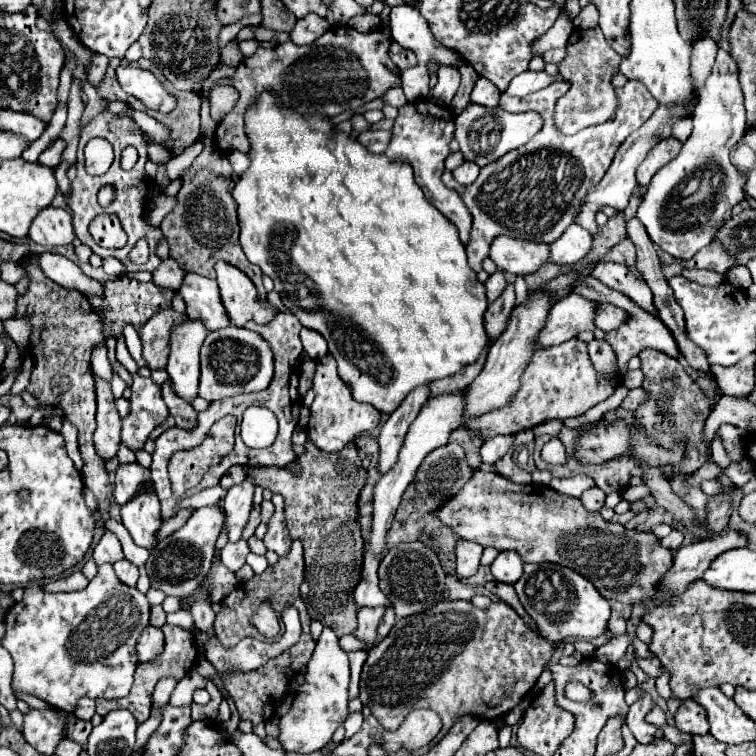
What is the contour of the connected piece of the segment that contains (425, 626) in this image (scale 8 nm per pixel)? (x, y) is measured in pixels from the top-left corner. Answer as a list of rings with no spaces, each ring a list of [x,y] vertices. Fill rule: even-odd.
[[[443,600],[433,610],[397,620],[393,630],[369,650],[361,672],[359,700],[371,710],[385,730],[397,730],[405,716],[415,708],[435,710],[443,722],[443,736],[463,712],[471,712],[481,720],[497,720],[515,708],[519,698],[525,696],[537,682],[545,664],[553,656],[553,650],[555,646],[537,638],[529,626],[525,632],[525,622],[505,602],[493,602],[487,610],[479,610],[467,600]]]

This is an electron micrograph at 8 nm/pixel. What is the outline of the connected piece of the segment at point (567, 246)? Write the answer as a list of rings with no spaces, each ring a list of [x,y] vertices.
[[[571,224],[561,238],[557,238],[551,246],[549,260],[557,266],[573,264],[583,260],[591,248],[593,248],[593,236],[591,232],[585,232],[585,228],[579,228],[579,224]]]

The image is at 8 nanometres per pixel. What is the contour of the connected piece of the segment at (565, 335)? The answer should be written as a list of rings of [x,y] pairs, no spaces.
[[[579,294],[561,298],[549,312],[547,324],[537,338],[537,348],[549,348],[575,338],[579,332],[593,330],[599,302]]]

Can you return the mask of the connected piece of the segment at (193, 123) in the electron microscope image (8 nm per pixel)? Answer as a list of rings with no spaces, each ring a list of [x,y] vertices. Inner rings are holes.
[[[169,88],[171,94],[175,94],[177,98],[177,106],[173,112],[157,112],[147,108],[139,98],[135,98],[133,104],[135,110],[145,110],[149,116],[161,120],[167,128],[171,128],[171,136],[167,140],[167,148],[175,148],[175,146],[189,146],[191,142],[201,138],[199,132],[199,106],[201,106],[201,96],[197,92],[183,92],[177,88]]]

